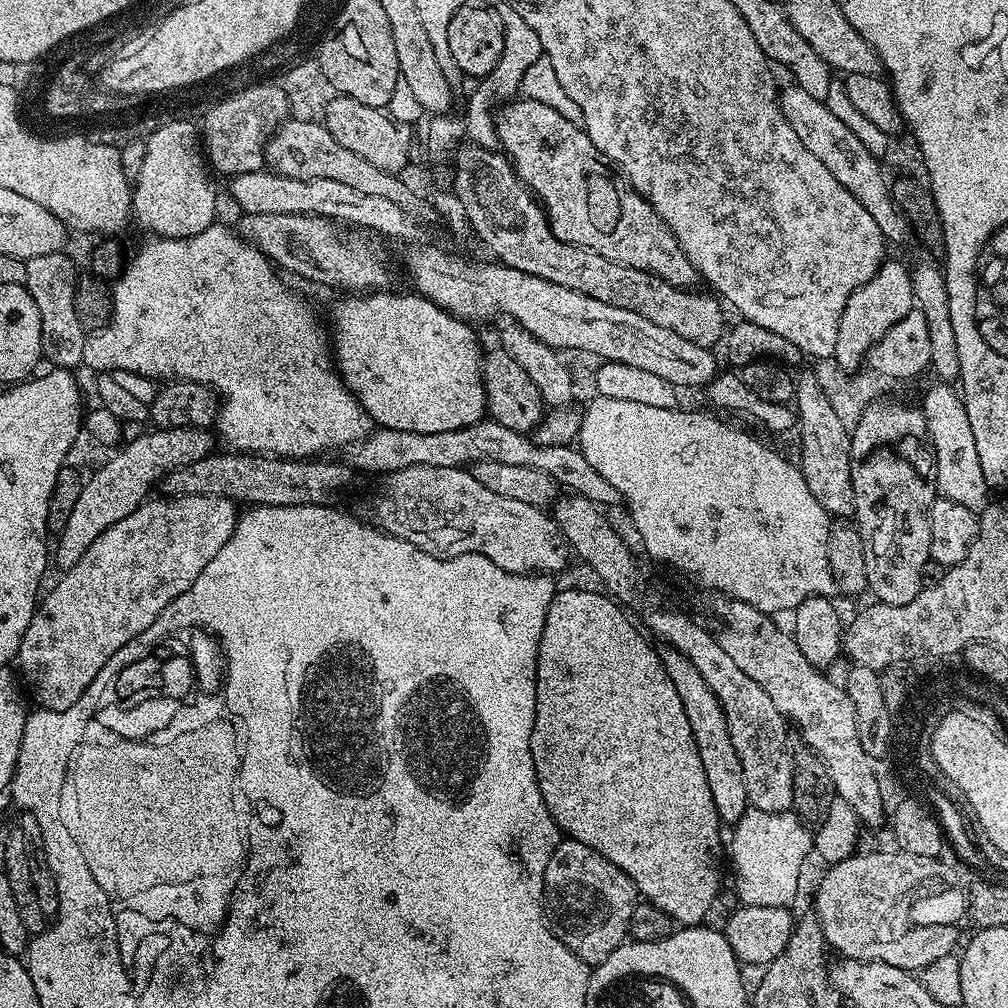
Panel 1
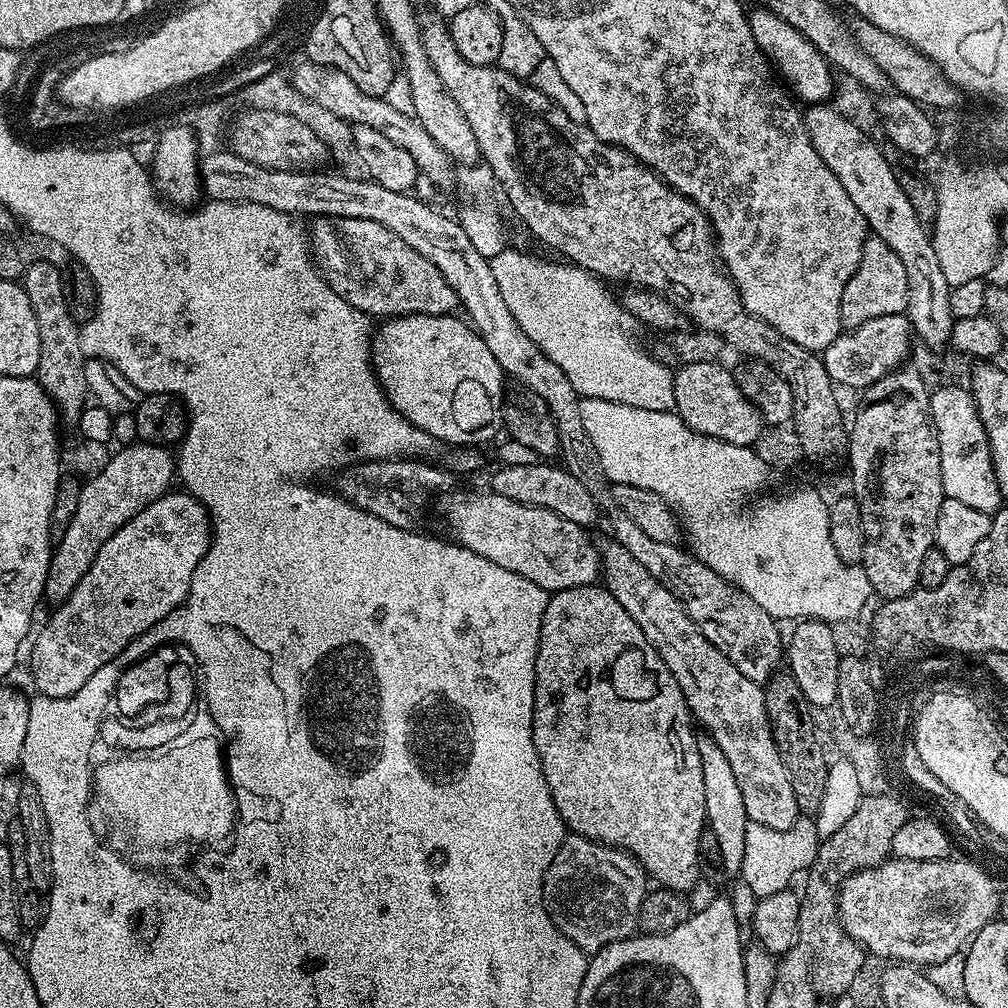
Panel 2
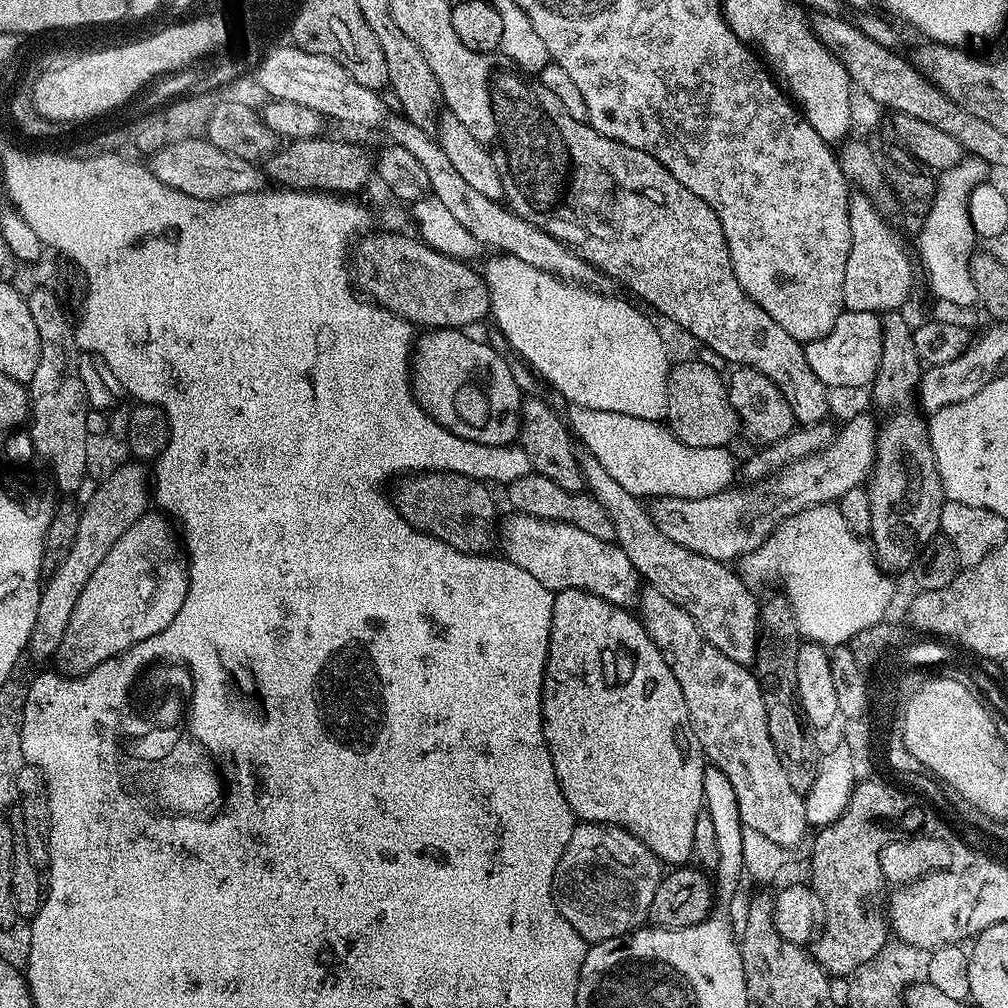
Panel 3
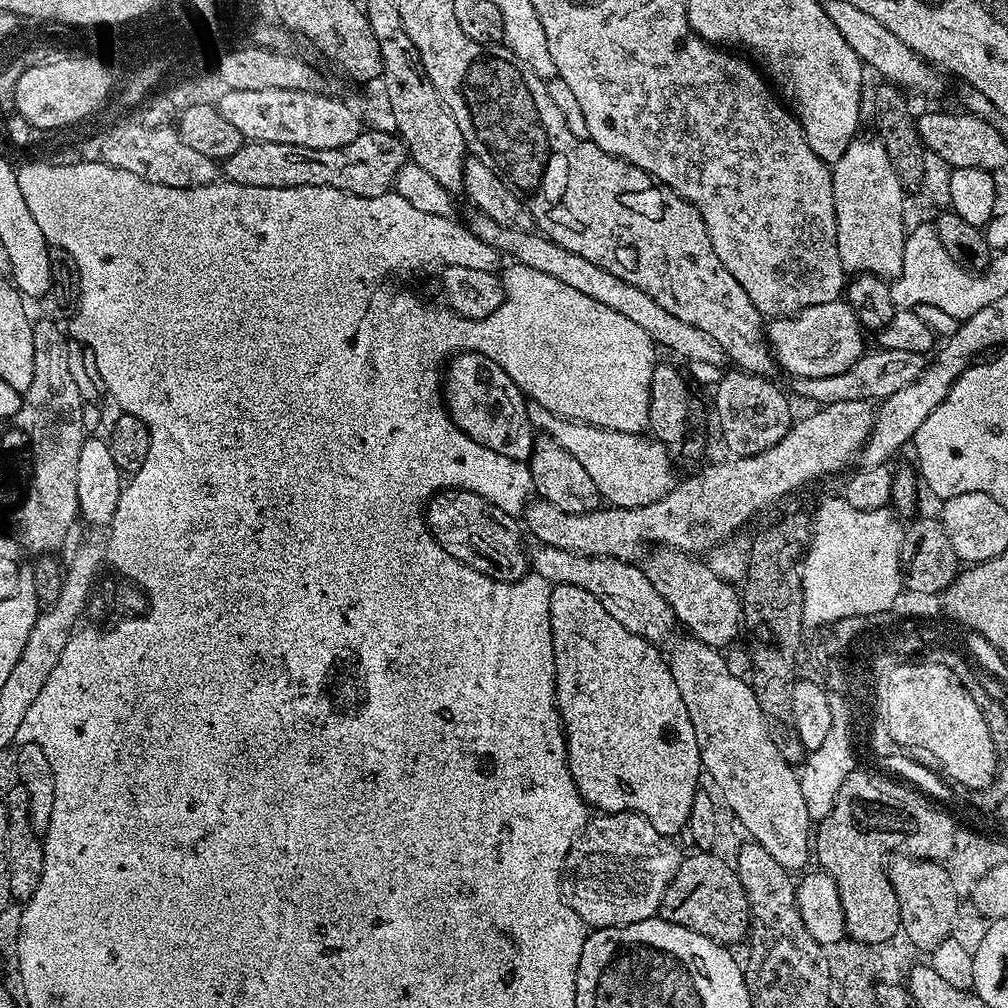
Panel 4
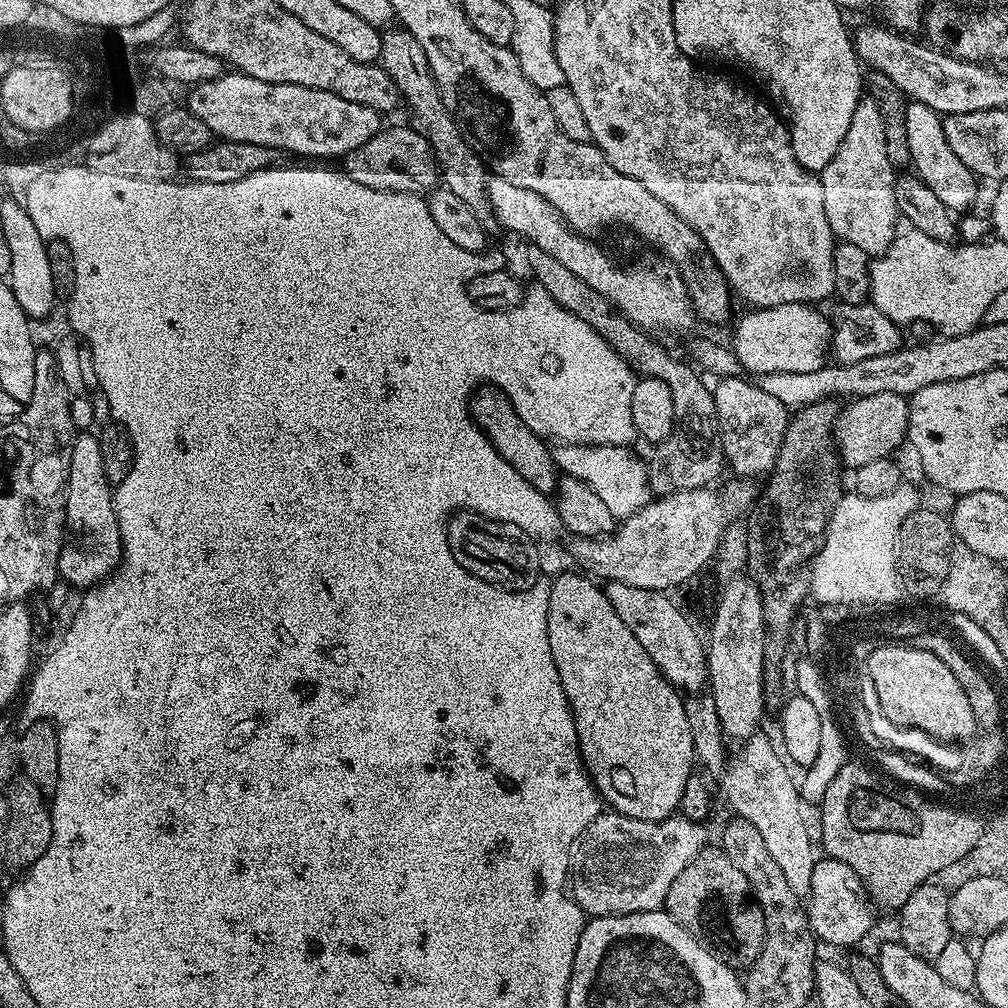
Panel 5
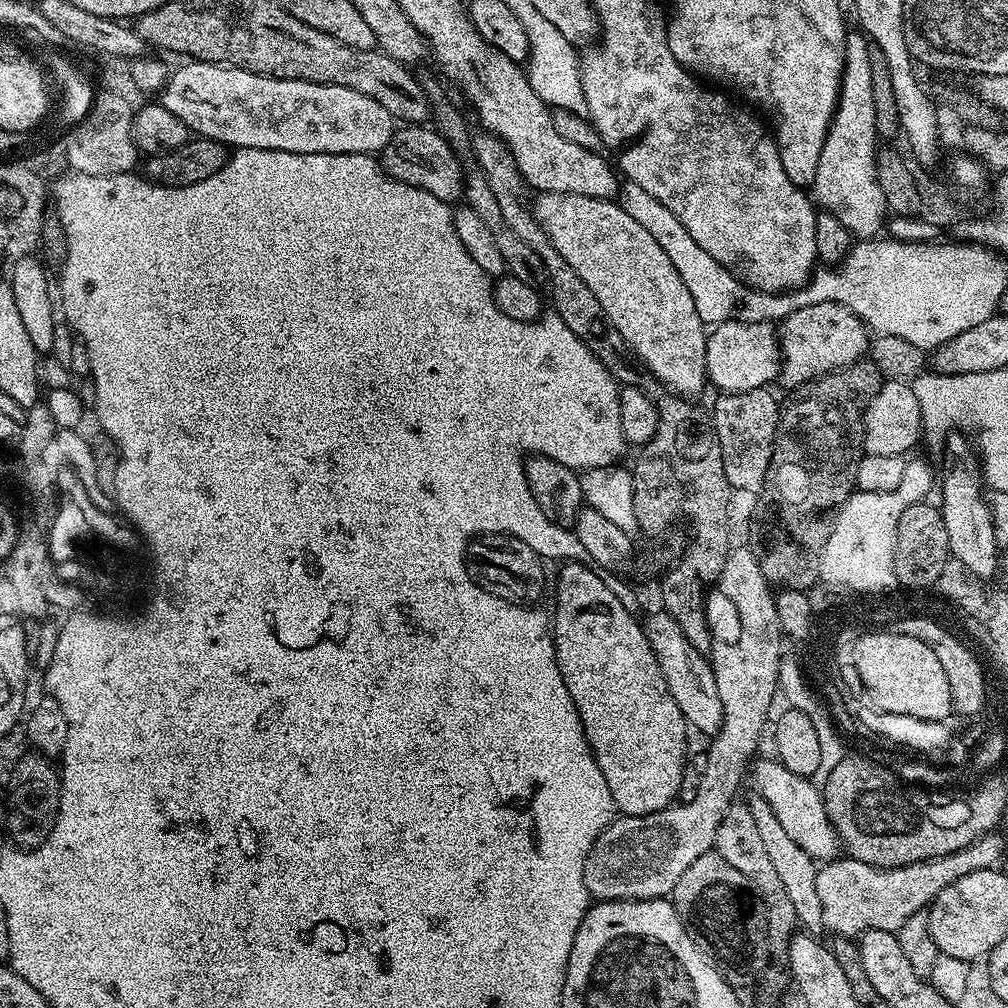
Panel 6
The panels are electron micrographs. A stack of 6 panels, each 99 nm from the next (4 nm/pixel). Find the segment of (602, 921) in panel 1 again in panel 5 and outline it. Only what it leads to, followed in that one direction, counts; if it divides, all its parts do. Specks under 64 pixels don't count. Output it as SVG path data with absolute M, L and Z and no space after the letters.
M615 810L601 811L576 841L570 853L570 895L585 914L594 916L621 916L639 912L655 912L664 908L664 899L670 885L690 862L709 843L703 823L685 820L673 814L667 820L639 820L624 816Z

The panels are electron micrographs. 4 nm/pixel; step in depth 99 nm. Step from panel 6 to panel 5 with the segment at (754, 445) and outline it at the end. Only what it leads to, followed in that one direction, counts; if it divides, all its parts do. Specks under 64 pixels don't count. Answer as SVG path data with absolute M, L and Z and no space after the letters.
M743 375L726 376L715 381L712 388L714 406L718 410L718 426L720 427L720 445L724 451L724 463L733 472L731 475L736 478L752 478L748 476L760 476L771 473L776 466L776 459L780 453L782 442L786 438L788 421L790 419L790 409L782 406L778 398L766 394L751 379Z

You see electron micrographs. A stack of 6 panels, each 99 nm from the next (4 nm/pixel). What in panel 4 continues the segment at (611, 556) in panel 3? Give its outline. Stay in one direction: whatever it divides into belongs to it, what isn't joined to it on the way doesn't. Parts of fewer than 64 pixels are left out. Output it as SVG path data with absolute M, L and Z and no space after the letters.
M540 546L537 549L537 552L531 553L530 568L533 573L537 572L541 576L537 576L541 581L552 586L582 586L582 590L586 590L586 594L594 594L594 598L598 598L598 602L602 602L607 612L617 622L622 622L622 626L626 626L630 634L638 634L638 638L659 645L660 640L667 641L673 635L671 632L678 628L672 607L668 605L666 598L662 598L662 594L658 594L658 590L654 590L650 578L646 578L639 563L605 556L583 556L554 546Z

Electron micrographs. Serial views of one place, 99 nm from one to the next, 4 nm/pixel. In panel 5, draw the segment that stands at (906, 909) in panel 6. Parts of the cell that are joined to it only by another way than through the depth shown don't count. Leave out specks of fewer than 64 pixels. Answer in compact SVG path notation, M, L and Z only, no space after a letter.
M831 858L817 859L814 875L810 877L806 907L808 925L812 927L813 937L821 945L833 944L836 948L848 948L851 944L858 943L872 928L874 905L858 874L854 874L846 862Z

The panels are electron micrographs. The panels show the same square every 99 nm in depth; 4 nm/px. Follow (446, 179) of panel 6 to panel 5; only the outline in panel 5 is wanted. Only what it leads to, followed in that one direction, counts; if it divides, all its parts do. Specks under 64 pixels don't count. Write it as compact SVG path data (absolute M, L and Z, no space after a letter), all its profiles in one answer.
M404 122L393 128L381 127L374 138L346 153L342 158L342 171L354 178L354 182L370 186L370 190L427 194L438 184L438 169L432 147L426 142L426 138L422 138L422 134L418 134Z

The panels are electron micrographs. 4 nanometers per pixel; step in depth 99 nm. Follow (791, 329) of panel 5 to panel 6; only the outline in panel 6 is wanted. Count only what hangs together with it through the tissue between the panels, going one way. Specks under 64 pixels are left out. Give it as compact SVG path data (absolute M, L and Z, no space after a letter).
M733 318L715 325L708 332L706 370L711 387L725 392L745 392L772 383L780 374L780 337L777 329L767 320L749 324L747 320Z

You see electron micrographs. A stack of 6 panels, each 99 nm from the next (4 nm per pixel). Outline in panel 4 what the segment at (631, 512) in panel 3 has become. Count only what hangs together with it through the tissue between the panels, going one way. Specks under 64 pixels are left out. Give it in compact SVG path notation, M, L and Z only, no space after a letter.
M664 548L653 551L643 561L642 567L654 590L658 590L658 594L662 594L662 598L666 598L672 607L677 621L683 627L685 624L688 627L685 629L696 639L706 642L711 648L724 650L739 632L741 634L744 618L741 593L714 574L711 566L699 555Z

